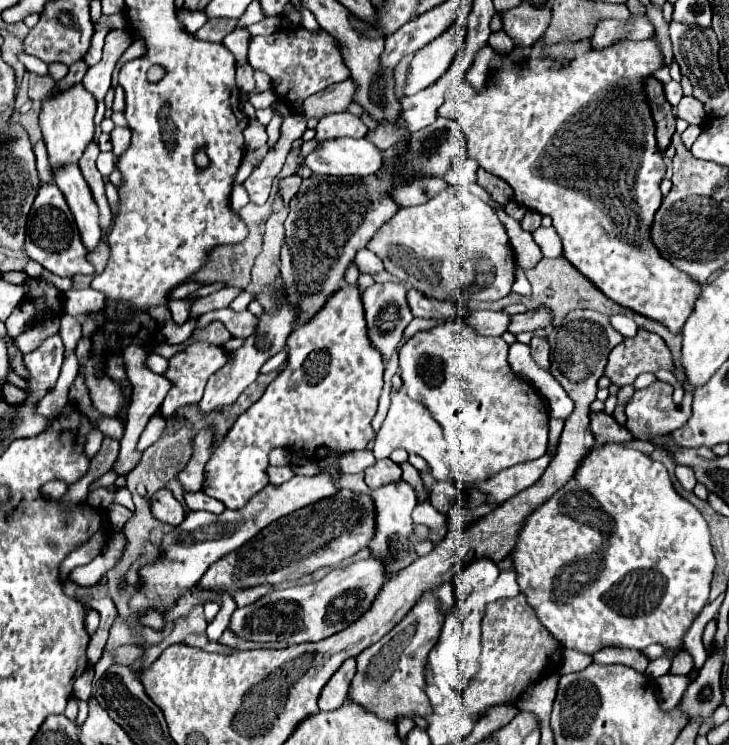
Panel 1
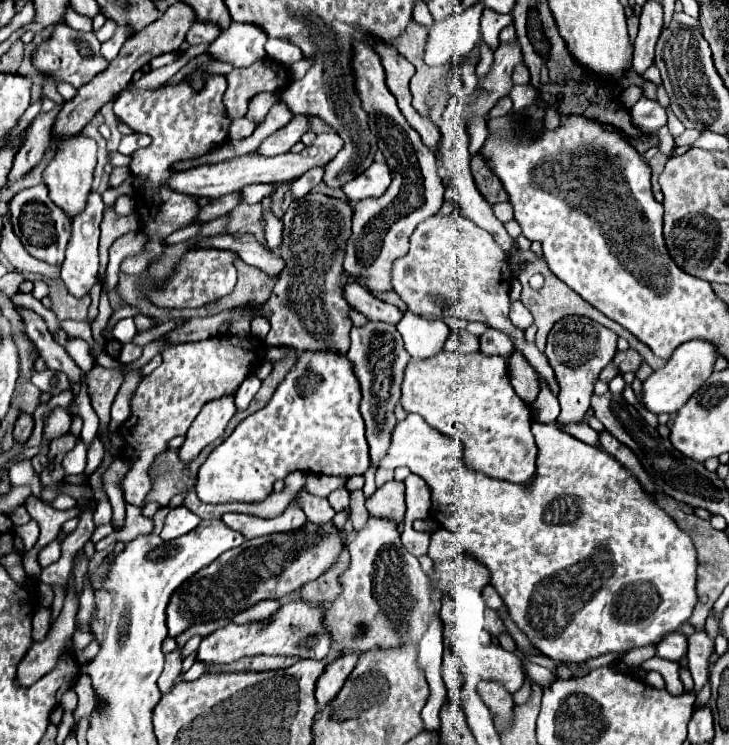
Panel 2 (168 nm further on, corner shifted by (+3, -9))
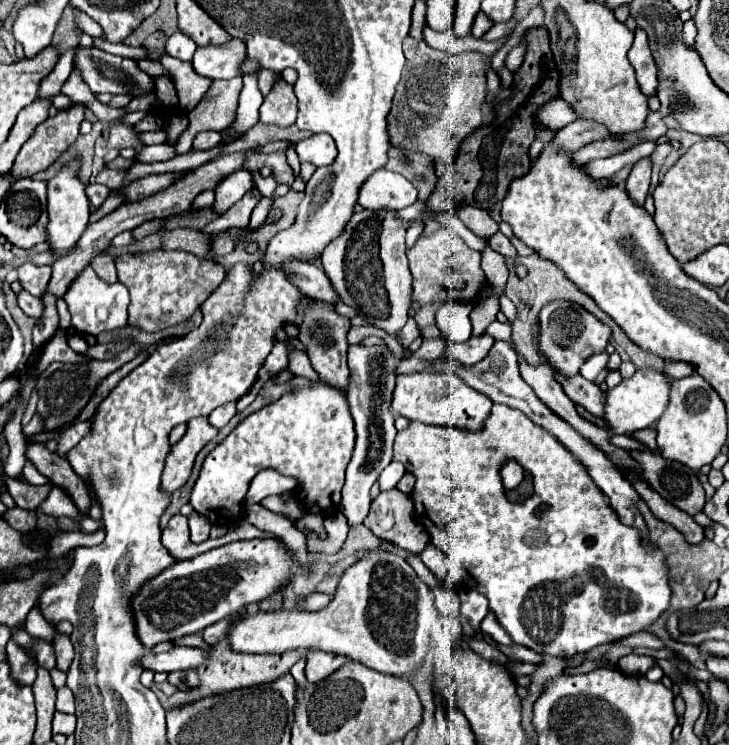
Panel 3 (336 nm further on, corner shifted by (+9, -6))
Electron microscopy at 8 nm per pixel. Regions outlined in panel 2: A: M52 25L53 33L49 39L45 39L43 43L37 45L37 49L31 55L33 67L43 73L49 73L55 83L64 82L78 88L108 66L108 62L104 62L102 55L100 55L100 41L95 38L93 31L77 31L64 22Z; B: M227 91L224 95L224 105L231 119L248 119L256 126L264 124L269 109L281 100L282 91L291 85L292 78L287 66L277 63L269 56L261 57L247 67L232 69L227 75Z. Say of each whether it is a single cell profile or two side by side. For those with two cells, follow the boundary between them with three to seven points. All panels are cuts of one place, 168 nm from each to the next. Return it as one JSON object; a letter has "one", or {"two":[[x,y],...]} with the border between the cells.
{"A":"one","B":{"two":[[280,95],[276,92],[268,91],[257,93],[249,101],[243,115],[244,117]]}}

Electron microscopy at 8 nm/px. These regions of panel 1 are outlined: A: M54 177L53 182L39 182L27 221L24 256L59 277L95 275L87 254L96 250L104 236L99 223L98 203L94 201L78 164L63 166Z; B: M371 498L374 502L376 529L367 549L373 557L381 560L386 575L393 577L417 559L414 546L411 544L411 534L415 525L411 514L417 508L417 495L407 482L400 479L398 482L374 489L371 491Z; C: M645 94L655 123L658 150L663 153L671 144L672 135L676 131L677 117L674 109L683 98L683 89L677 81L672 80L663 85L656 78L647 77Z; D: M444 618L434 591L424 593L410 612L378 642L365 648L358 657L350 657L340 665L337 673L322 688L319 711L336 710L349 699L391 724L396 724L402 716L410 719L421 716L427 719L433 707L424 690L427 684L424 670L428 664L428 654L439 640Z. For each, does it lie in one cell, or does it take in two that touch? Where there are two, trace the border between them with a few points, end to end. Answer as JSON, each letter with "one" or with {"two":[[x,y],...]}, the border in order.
{"A":{"two":[[55,181],[54,183],[71,211],[79,237],[89,252]]},"B":"one","C":{"two":[[663,85],[662,90],[665,99],[673,109]]},"D":{"two":[[356,657],[355,670],[348,686],[349,698]]}}

